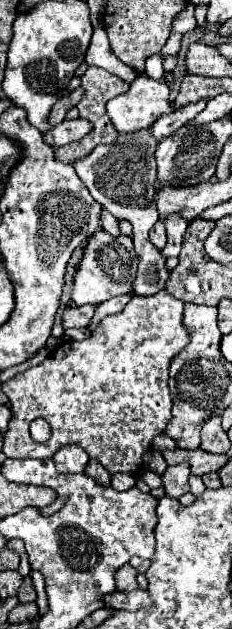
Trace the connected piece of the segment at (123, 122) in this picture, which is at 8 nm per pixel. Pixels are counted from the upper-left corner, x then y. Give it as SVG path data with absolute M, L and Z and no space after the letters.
M139 75L127 93L117 95L107 103L107 113L119 133L149 129L161 115L173 113L169 87L163 81Z

